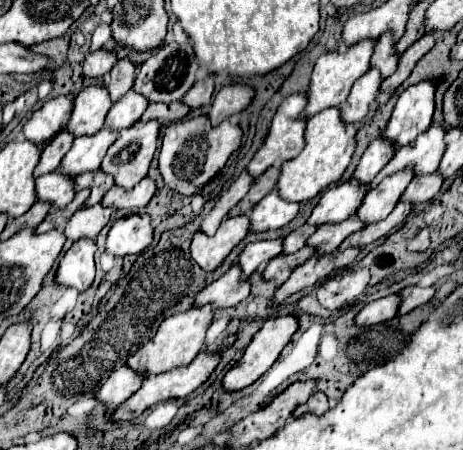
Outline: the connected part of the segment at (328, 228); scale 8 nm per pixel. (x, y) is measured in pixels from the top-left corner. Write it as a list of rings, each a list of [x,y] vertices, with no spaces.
[[[352,216],[344,222],[336,222],[336,224],[322,224],[318,226],[318,230],[308,238],[308,244],[310,246],[318,246],[318,252],[316,254],[326,254],[330,250],[336,250],[344,240],[346,236],[362,230],[366,224]]]

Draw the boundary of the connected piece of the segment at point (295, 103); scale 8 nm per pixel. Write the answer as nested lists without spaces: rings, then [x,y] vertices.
[[[292,94],[280,104],[276,116],[272,118],[272,126],[264,144],[258,148],[258,152],[246,166],[252,178],[258,178],[270,166],[282,164],[294,158],[298,152],[302,152],[306,120],[300,118],[300,112],[304,108],[306,108],[304,94]]]

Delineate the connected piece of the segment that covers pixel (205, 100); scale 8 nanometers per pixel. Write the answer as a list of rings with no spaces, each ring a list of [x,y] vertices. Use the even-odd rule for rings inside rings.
[[[208,74],[208,76],[196,80],[196,84],[190,88],[186,98],[182,98],[182,102],[188,104],[190,108],[200,108],[204,104],[210,104],[212,94],[214,94],[214,76]]]

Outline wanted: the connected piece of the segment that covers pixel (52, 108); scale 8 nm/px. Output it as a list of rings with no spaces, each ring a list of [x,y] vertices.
[[[56,96],[48,100],[26,122],[24,126],[26,138],[34,140],[38,146],[44,146],[46,142],[50,142],[50,138],[54,138],[54,134],[58,134],[66,126],[72,108],[74,108],[74,96]]]

